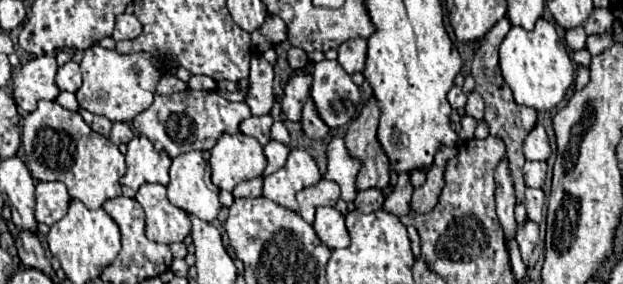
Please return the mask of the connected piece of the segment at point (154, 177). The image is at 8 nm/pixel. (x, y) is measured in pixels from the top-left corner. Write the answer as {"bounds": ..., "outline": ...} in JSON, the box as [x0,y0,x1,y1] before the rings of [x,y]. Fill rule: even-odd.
{"bounds":[120,135,170,191],"outline":[[[136,135],[128,143],[126,175],[120,179],[120,183],[128,185],[134,191],[142,183],[168,185],[168,169],[170,169],[170,157],[164,151],[158,153],[148,137]]]}

